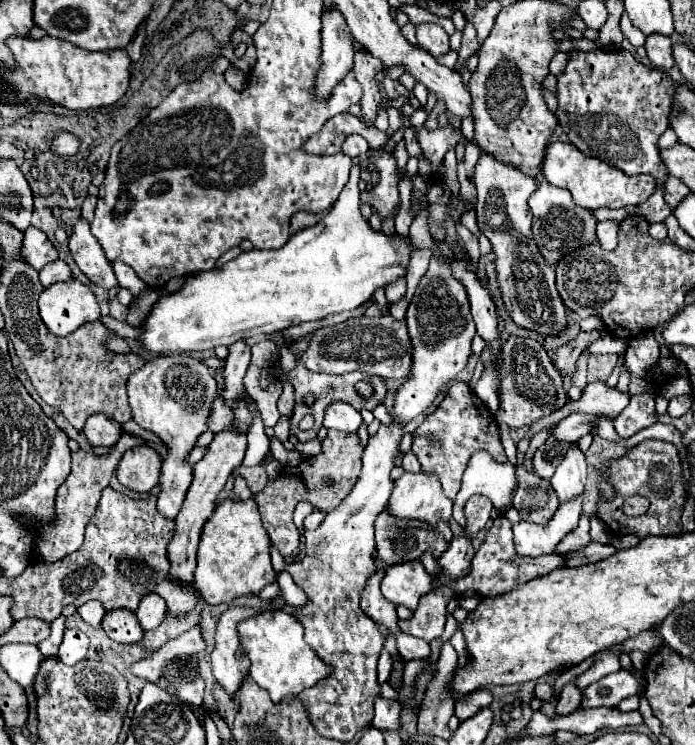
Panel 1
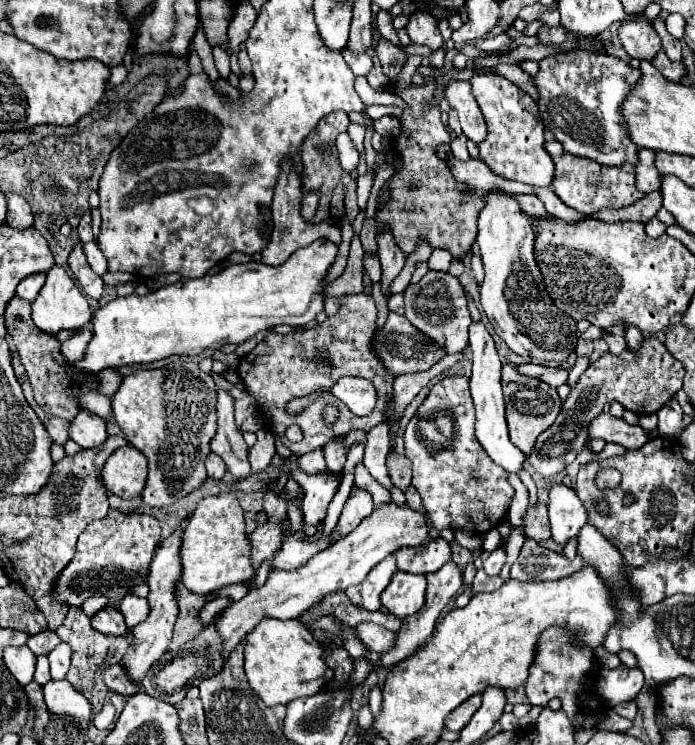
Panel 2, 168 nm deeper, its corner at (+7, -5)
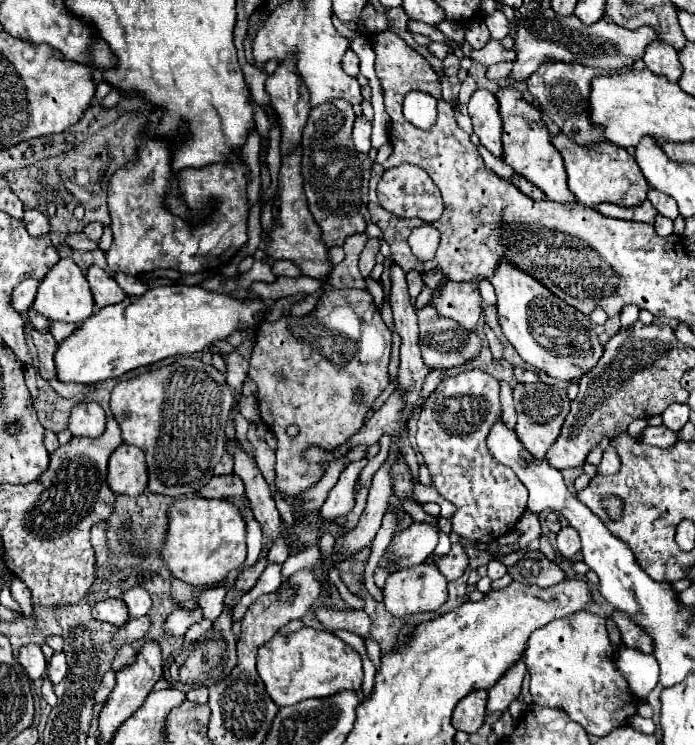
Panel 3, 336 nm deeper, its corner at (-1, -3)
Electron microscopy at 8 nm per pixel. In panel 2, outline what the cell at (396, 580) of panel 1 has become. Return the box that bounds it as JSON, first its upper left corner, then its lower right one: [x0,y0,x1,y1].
[382,572,426,618]

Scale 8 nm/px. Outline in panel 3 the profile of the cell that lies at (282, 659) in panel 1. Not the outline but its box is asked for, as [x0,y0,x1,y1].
[258,628,362,706]

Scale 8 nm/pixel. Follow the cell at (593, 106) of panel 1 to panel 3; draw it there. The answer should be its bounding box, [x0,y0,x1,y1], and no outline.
[528,62,618,144]

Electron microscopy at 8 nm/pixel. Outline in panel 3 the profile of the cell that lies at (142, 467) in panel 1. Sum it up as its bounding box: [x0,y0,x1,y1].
[108,444,148,496]

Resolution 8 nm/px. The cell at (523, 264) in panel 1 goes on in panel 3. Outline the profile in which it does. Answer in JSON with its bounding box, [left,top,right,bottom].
[490,262,604,382]

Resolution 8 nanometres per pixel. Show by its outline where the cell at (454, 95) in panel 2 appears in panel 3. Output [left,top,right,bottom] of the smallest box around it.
[468,90,502,158]

